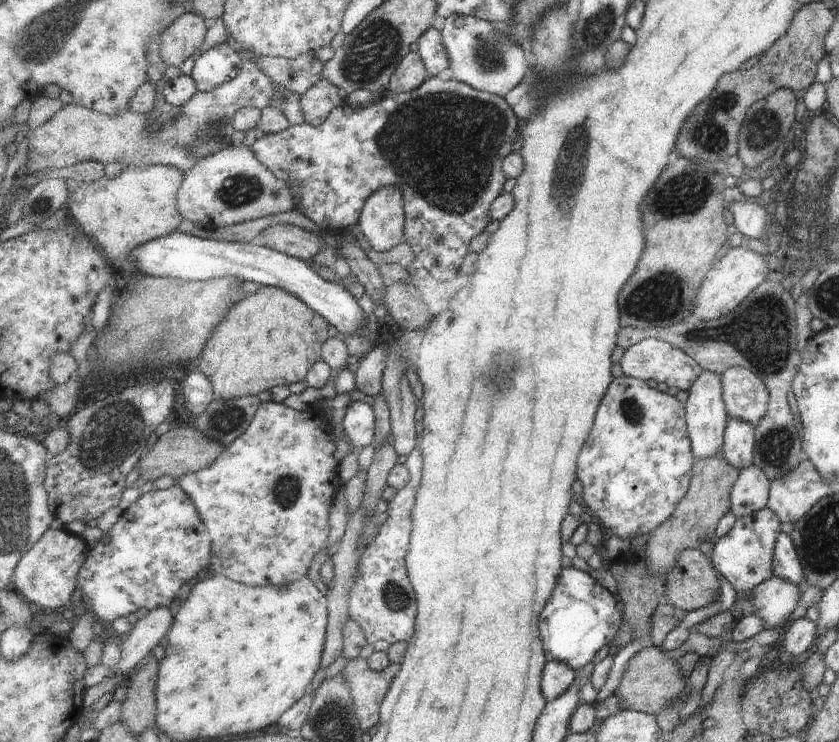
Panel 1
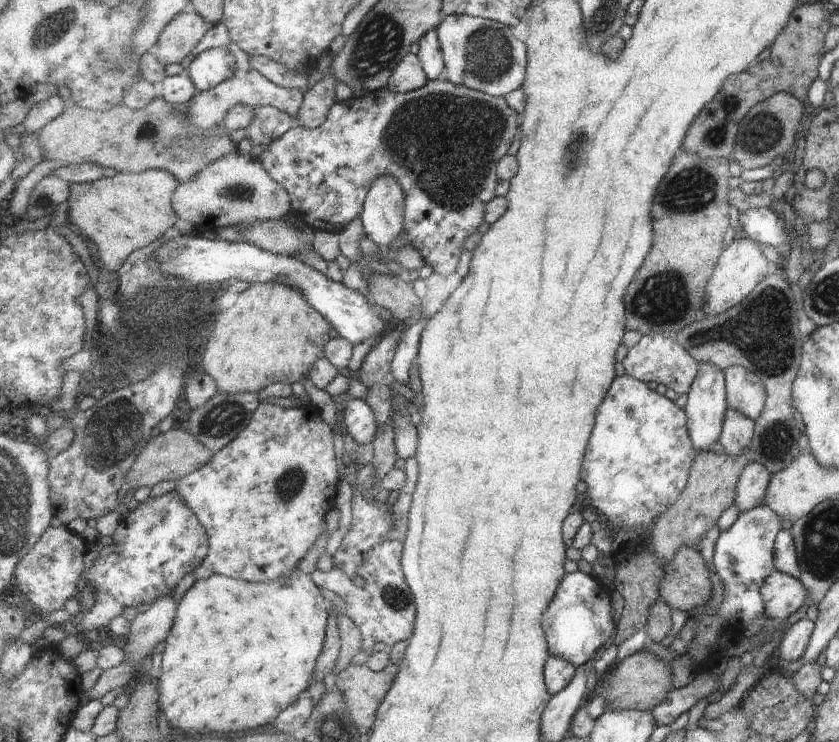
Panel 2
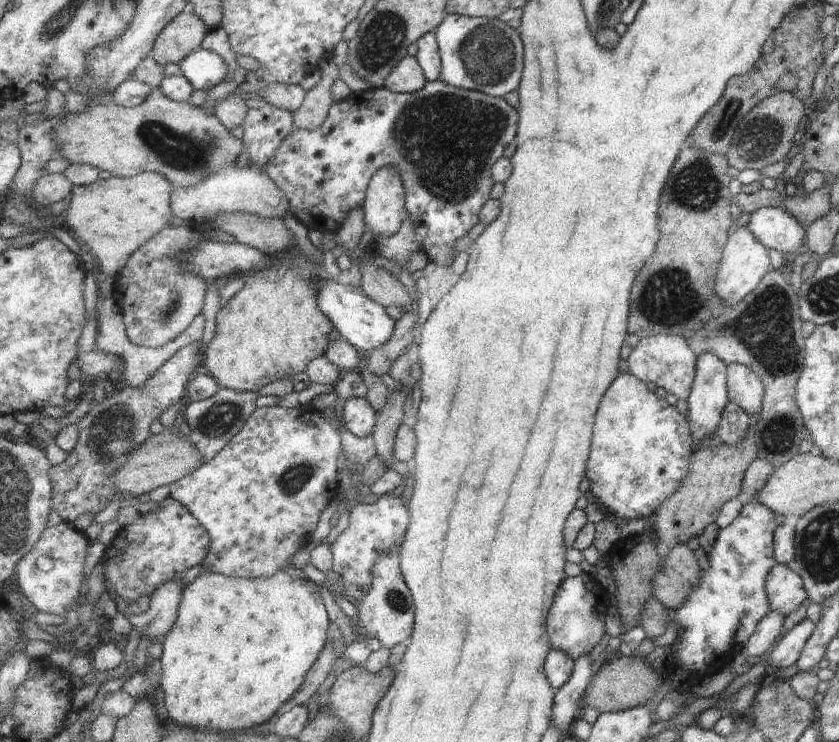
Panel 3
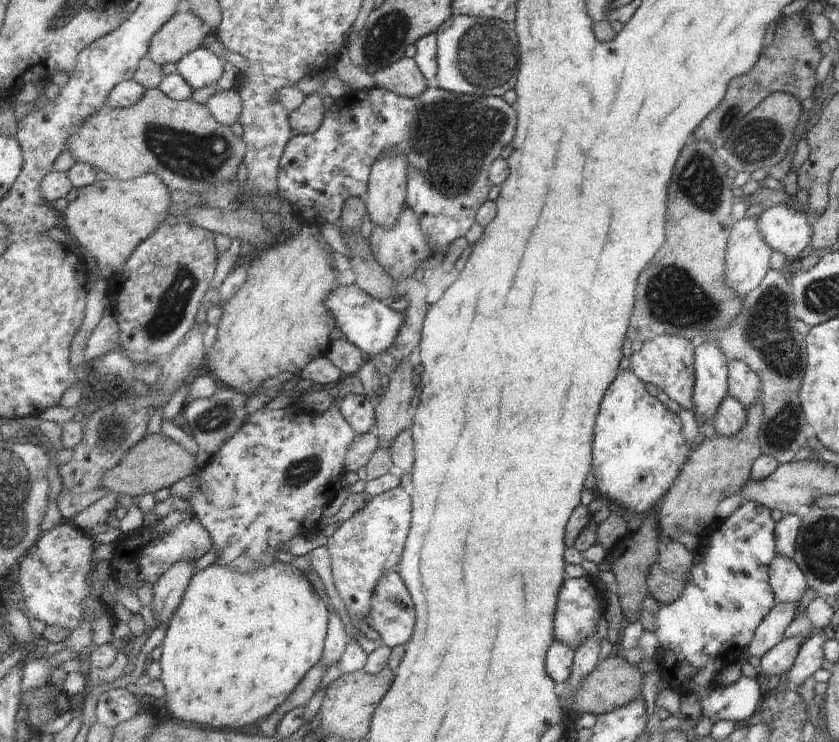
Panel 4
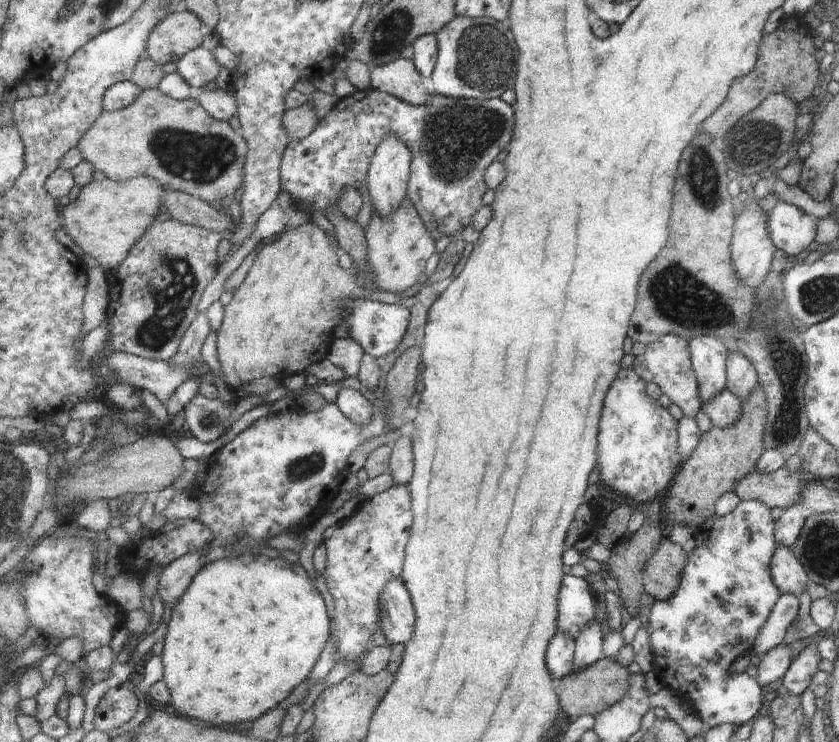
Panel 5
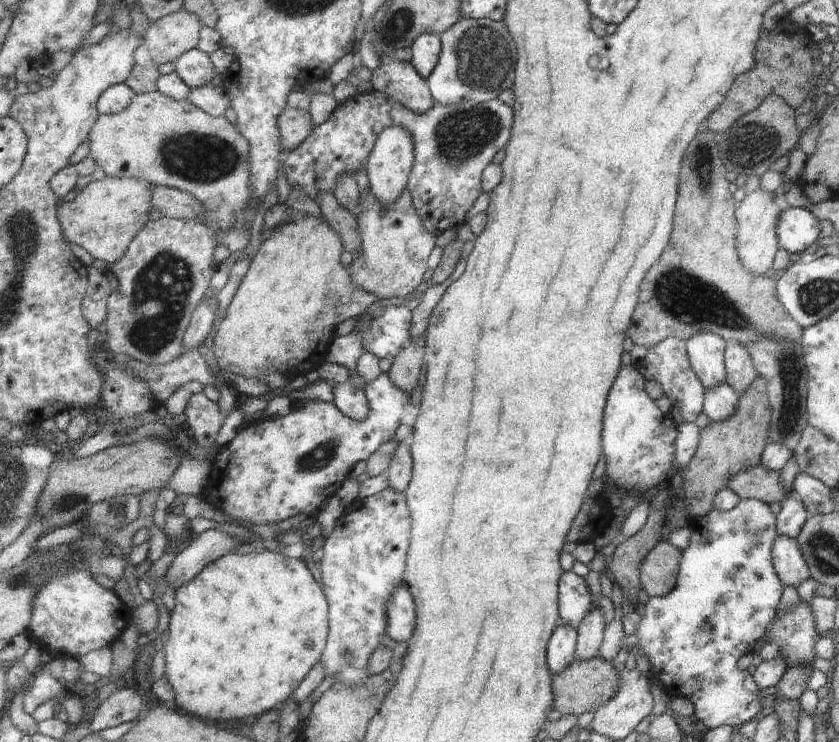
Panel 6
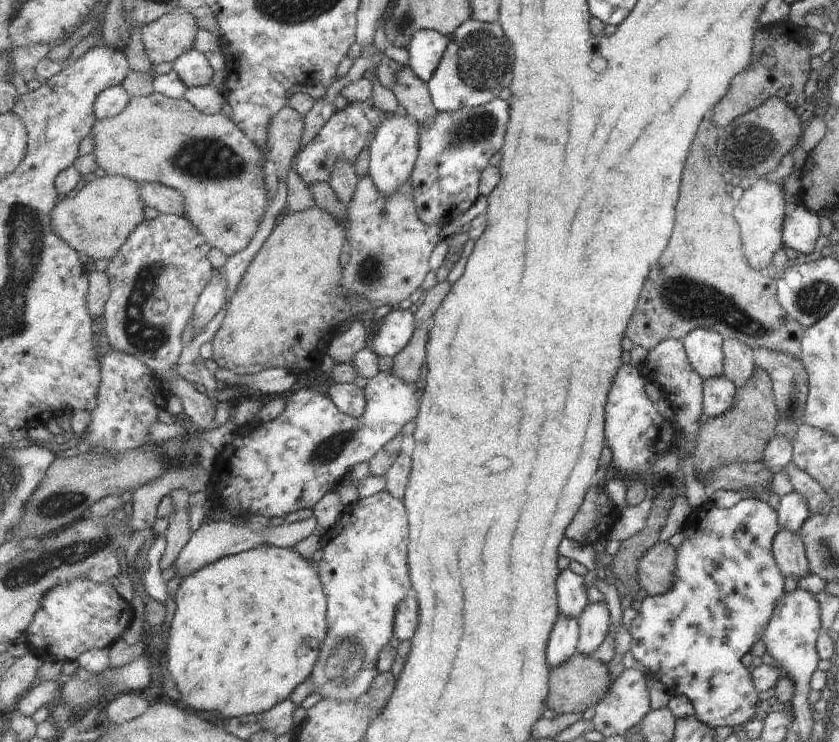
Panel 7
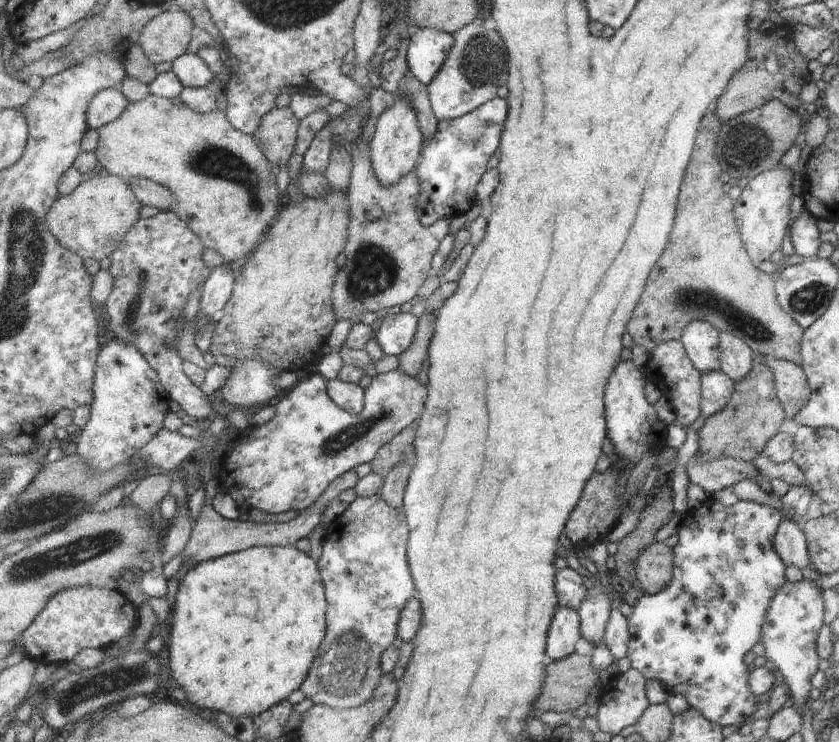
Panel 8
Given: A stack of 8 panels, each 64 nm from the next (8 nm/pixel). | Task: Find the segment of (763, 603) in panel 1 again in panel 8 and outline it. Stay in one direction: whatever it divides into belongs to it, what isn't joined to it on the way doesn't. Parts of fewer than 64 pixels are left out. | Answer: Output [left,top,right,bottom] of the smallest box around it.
[773,519,809,570]

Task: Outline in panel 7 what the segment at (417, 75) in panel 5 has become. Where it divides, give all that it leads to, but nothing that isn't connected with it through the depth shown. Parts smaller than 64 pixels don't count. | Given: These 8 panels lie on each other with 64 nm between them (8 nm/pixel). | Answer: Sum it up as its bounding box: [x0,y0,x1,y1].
[389,66,437,125]

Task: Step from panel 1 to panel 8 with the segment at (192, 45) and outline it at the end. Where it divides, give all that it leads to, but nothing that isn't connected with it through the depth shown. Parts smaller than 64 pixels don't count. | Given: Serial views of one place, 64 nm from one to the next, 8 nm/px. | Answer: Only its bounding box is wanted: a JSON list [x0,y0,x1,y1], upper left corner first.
[139,7,196,65]

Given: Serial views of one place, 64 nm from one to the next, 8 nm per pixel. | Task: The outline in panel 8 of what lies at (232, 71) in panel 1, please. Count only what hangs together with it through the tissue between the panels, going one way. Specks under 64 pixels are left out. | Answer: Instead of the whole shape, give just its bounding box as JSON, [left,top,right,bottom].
[173,53,213,87]

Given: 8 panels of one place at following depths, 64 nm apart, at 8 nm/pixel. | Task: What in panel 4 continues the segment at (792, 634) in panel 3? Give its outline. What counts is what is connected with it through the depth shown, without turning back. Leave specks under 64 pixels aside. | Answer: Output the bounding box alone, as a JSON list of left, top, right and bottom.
[758,636,803,682]

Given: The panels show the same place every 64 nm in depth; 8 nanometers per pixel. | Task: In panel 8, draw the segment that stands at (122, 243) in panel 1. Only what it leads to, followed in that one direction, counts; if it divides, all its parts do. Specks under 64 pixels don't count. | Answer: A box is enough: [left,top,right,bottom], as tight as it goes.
[47,175,141,261]

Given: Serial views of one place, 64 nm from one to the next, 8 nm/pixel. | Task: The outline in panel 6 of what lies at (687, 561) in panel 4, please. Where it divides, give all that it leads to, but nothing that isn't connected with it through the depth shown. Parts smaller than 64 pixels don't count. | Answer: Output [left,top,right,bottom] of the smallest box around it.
[640,540,684,597]

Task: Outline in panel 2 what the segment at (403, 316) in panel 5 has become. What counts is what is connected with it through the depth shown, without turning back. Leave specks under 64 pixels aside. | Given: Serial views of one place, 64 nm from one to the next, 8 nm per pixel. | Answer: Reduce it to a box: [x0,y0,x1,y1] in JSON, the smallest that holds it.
[155,235,388,345]

